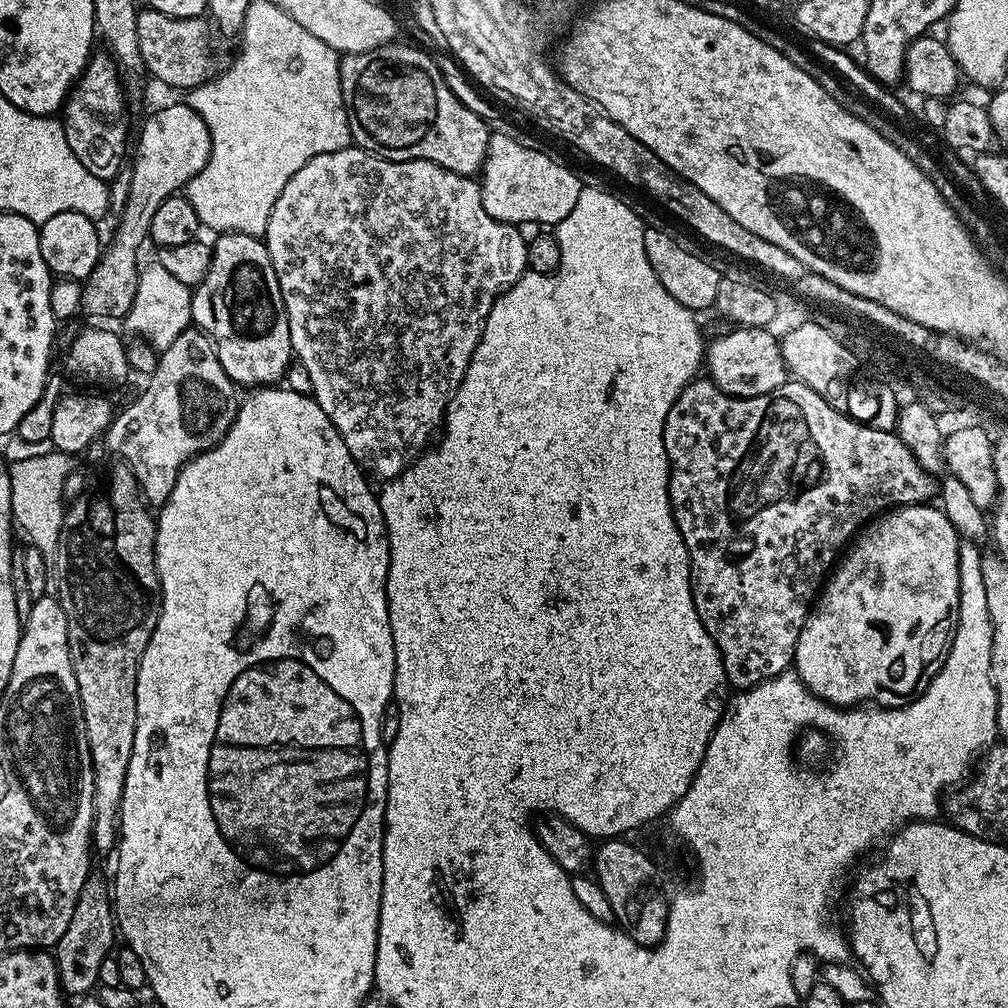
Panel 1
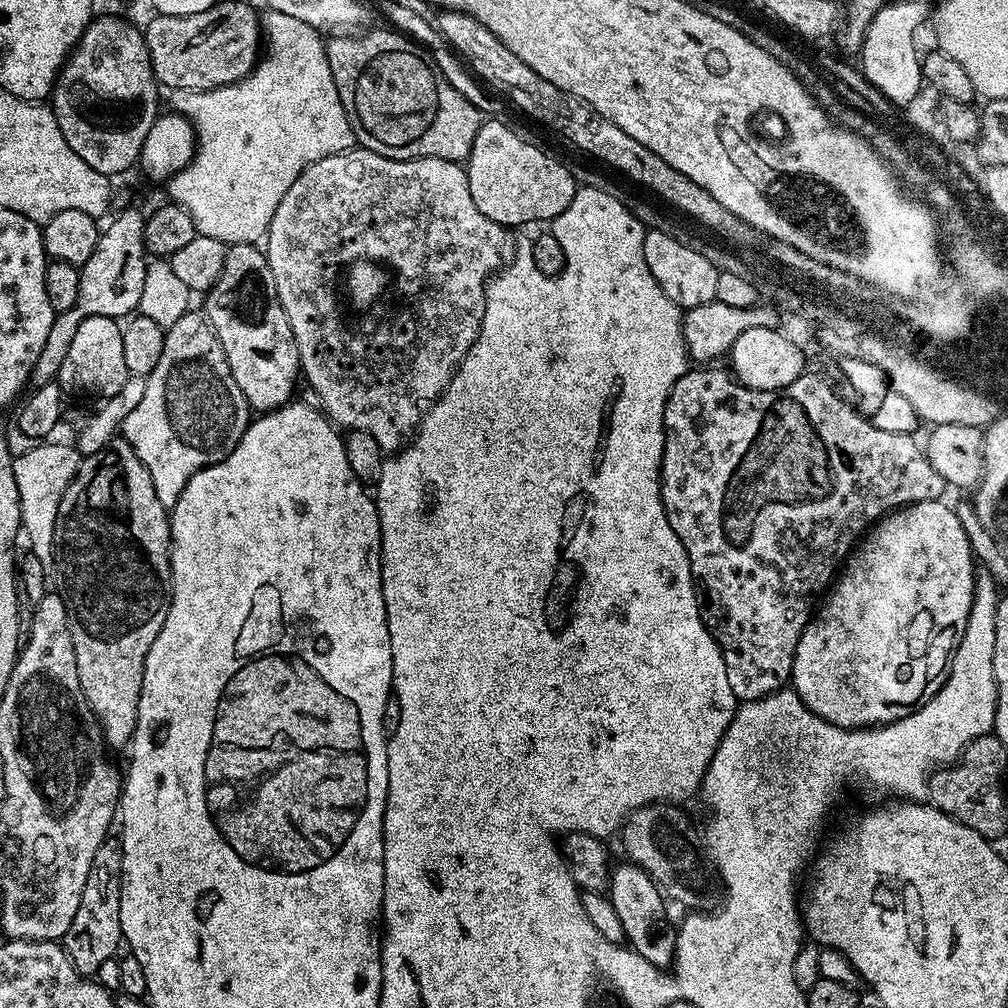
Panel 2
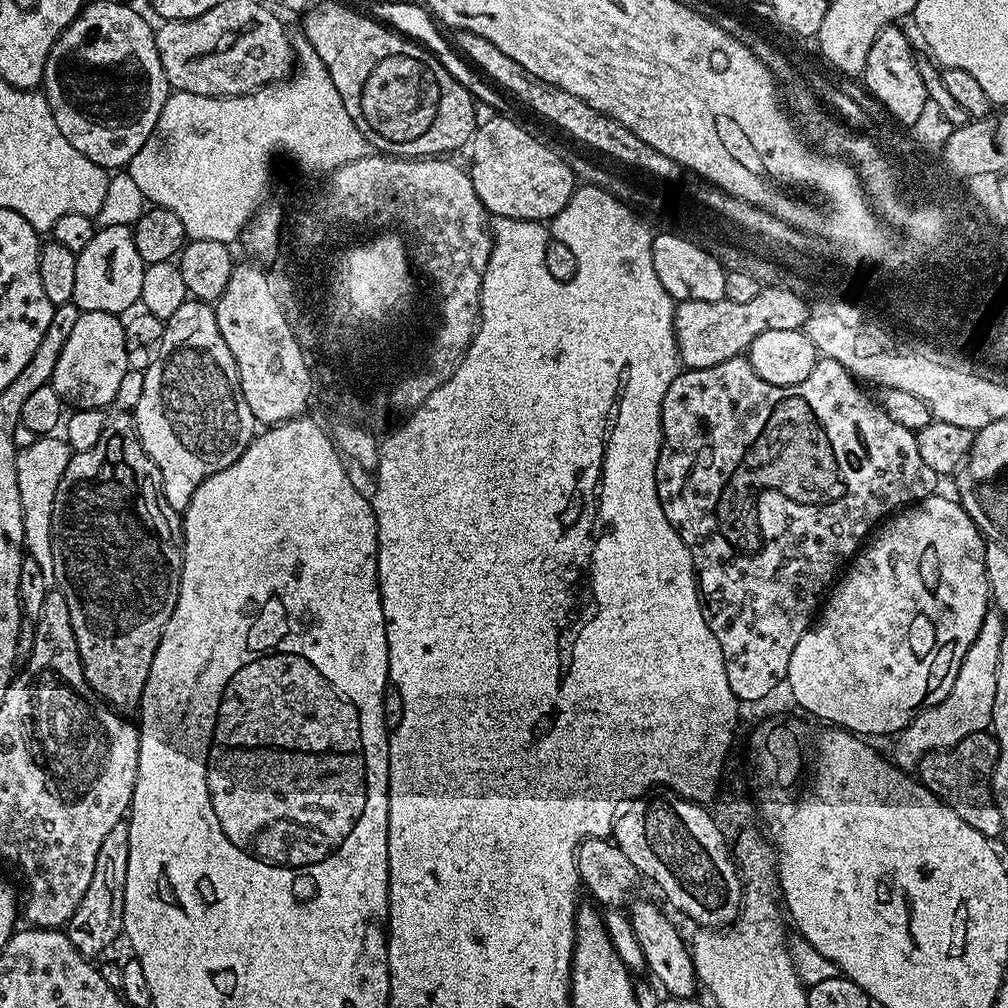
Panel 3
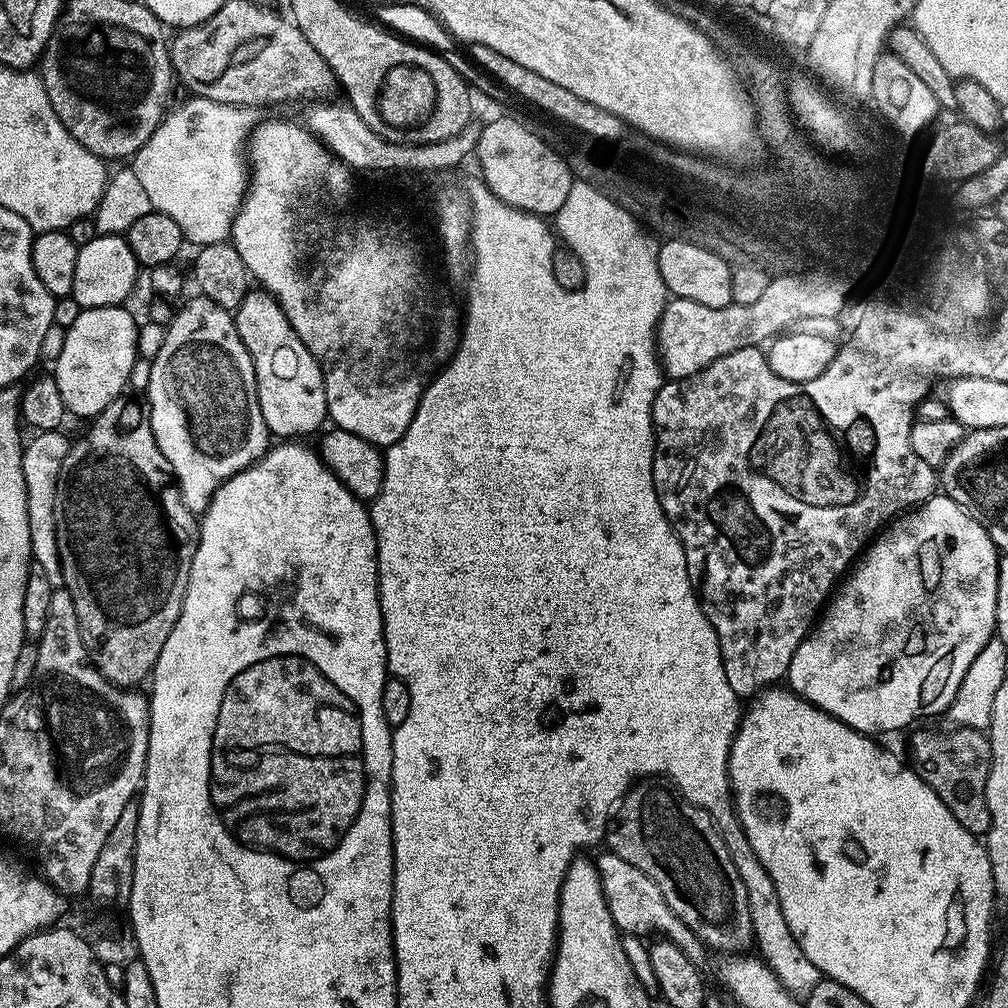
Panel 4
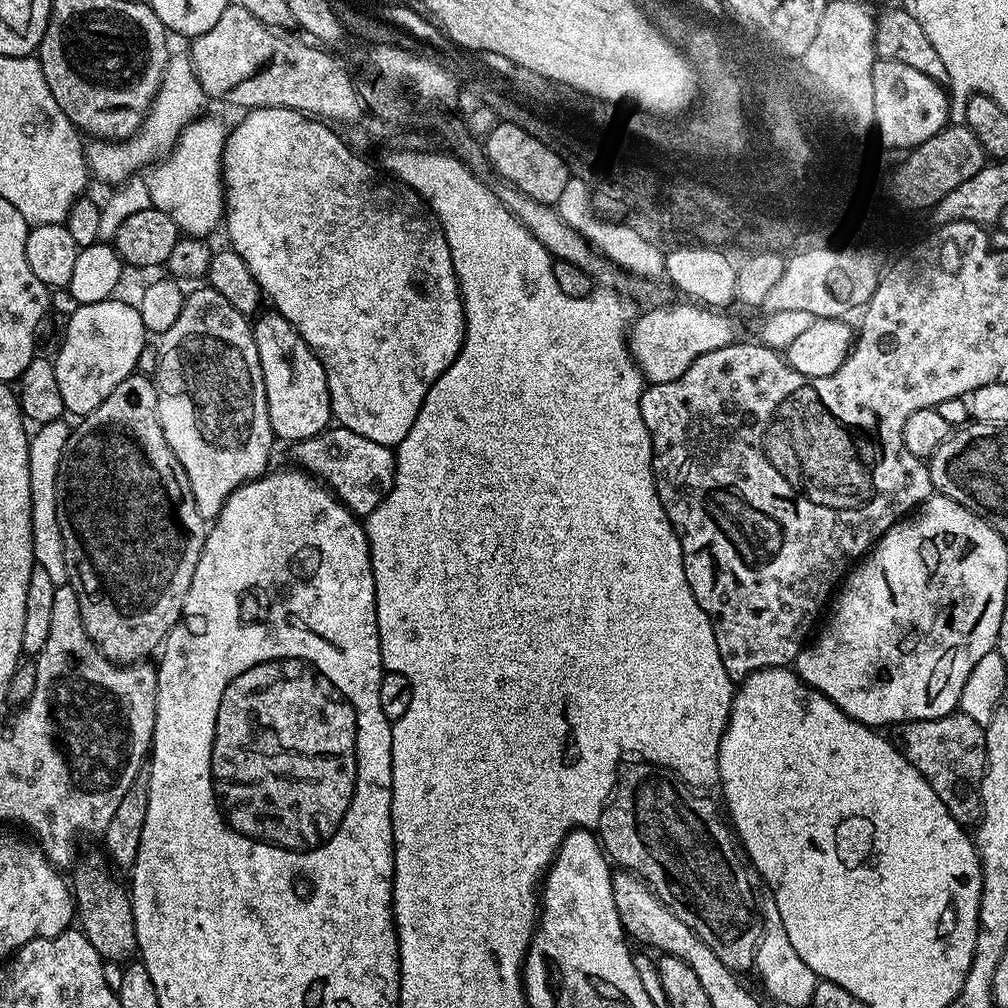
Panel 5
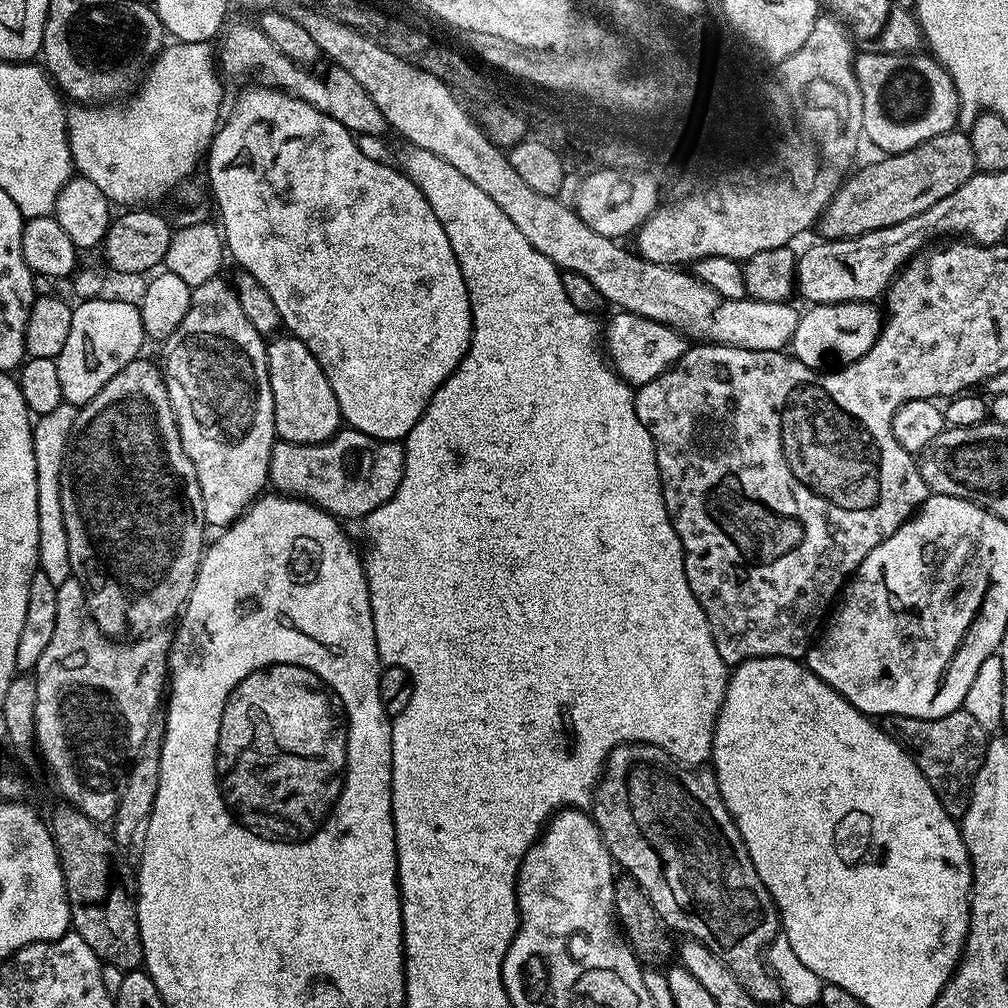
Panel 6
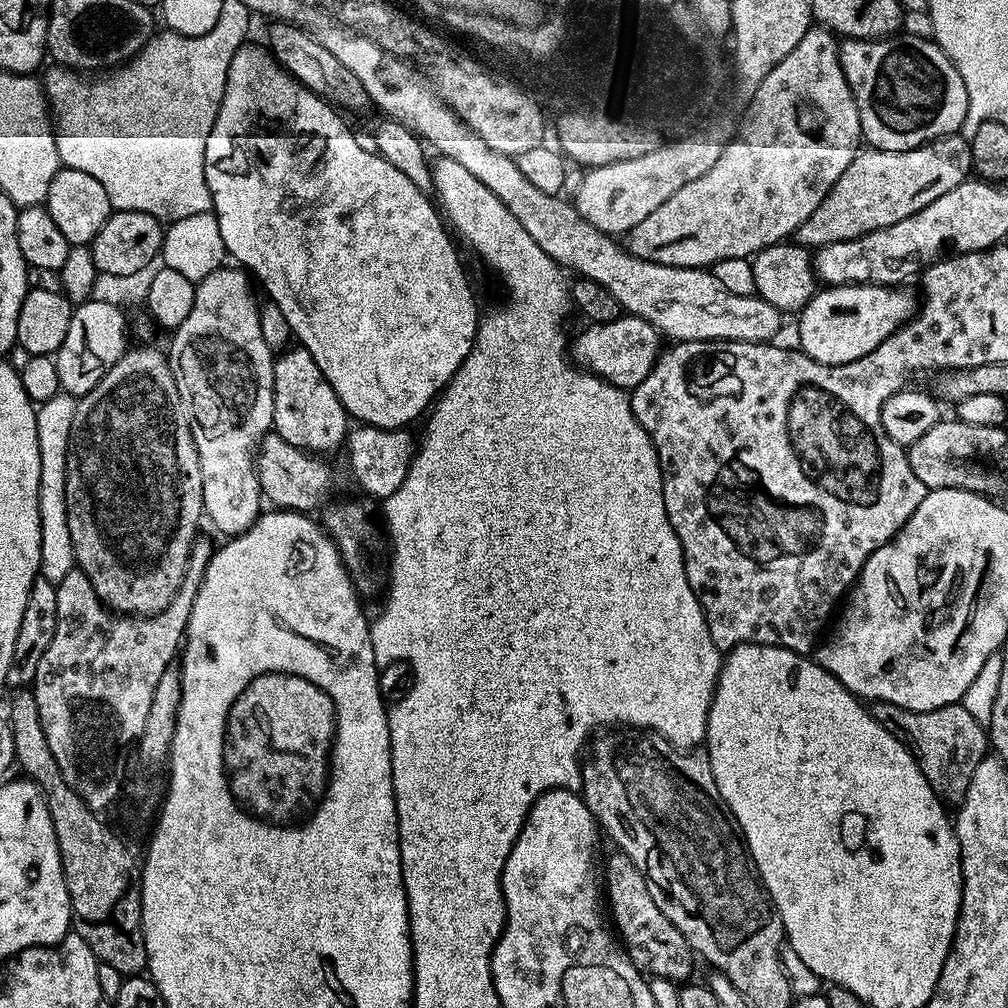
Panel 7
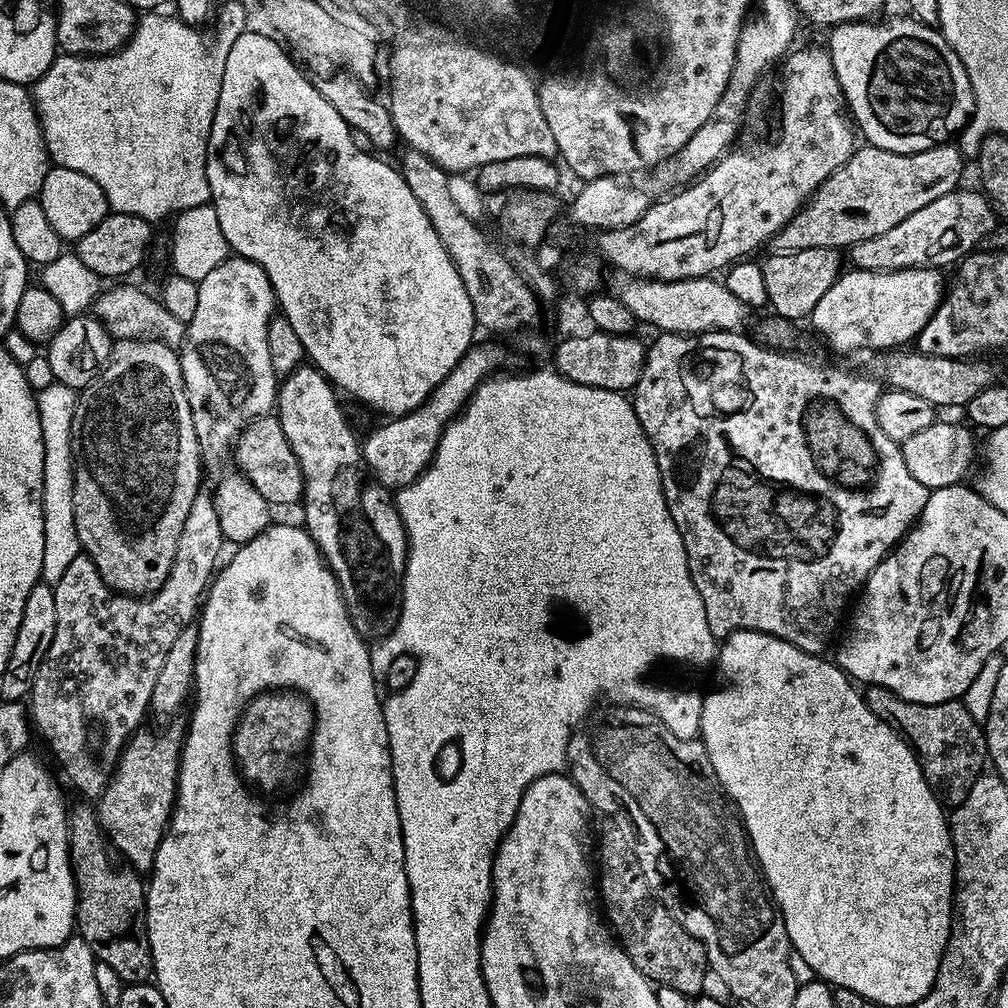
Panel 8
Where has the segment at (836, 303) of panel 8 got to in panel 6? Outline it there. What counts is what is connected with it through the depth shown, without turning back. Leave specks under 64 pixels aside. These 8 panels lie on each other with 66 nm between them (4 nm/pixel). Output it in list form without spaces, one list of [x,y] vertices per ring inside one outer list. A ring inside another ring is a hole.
[[[855,300],[840,304],[813,304],[801,315],[798,326],[792,335],[791,355],[802,361],[806,366],[817,370],[828,370],[833,366],[852,364],[874,342],[880,333],[882,312],[872,302]]]

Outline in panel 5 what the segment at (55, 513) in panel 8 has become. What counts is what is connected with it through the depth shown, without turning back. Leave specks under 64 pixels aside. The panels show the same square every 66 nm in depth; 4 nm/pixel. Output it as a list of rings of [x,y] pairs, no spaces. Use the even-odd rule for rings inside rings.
[[[41,424],[35,431],[31,433],[28,442],[30,502],[32,503],[32,559],[35,567],[46,570],[48,577],[59,586],[68,583],[68,571],[62,546],[62,530],[56,509],[58,506],[56,483],[70,428],[47,428]]]

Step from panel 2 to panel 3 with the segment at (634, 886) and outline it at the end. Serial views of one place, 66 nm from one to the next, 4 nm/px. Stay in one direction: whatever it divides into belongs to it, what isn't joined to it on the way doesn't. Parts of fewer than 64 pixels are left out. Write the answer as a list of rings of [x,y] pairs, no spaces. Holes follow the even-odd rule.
[[[652,900],[631,901],[632,909],[627,909],[626,915],[634,934],[638,936],[638,946],[642,946],[642,954],[646,958],[646,966],[650,976],[653,976],[667,995],[673,1000],[691,1000],[697,995],[698,981],[692,962],[692,949],[687,939],[680,937],[676,924]]]

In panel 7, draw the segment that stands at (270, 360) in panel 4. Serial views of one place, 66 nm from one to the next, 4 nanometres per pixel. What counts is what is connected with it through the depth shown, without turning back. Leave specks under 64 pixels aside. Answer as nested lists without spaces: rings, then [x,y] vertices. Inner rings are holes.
[[[289,347],[275,357],[272,365],[272,428],[290,446],[302,448],[309,454],[328,454],[345,443],[350,431],[350,417],[338,394],[326,382],[318,362],[305,348]]]

